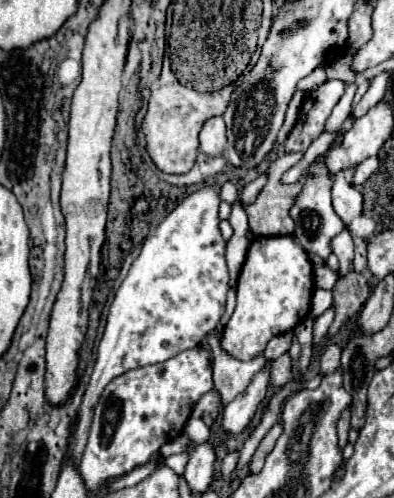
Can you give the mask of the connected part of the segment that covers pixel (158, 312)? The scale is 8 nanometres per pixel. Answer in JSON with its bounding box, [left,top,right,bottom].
[69,186,229,464]

